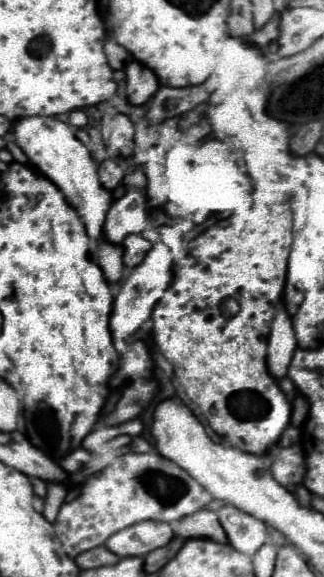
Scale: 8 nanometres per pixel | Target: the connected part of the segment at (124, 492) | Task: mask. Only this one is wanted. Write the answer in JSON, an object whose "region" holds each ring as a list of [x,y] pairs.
{"region":[[[127,452],[117,456],[93,478],[87,478],[79,486],[77,498],[61,506],[53,526],[67,556],[75,558],[85,550],[103,546],[111,534],[127,526],[143,520],[175,522],[201,510],[209,502],[209,492],[175,462],[163,458],[157,452]]]}

